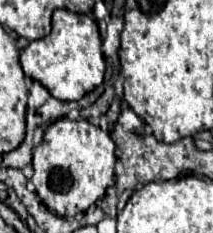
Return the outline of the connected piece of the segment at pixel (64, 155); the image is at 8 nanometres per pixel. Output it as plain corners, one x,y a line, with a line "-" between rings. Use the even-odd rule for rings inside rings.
57,119
45,129
43,141
33,149
33,185
43,203
61,217
73,217
87,211
97,199
105,197
105,189
115,177
115,143
110,133
85,119

